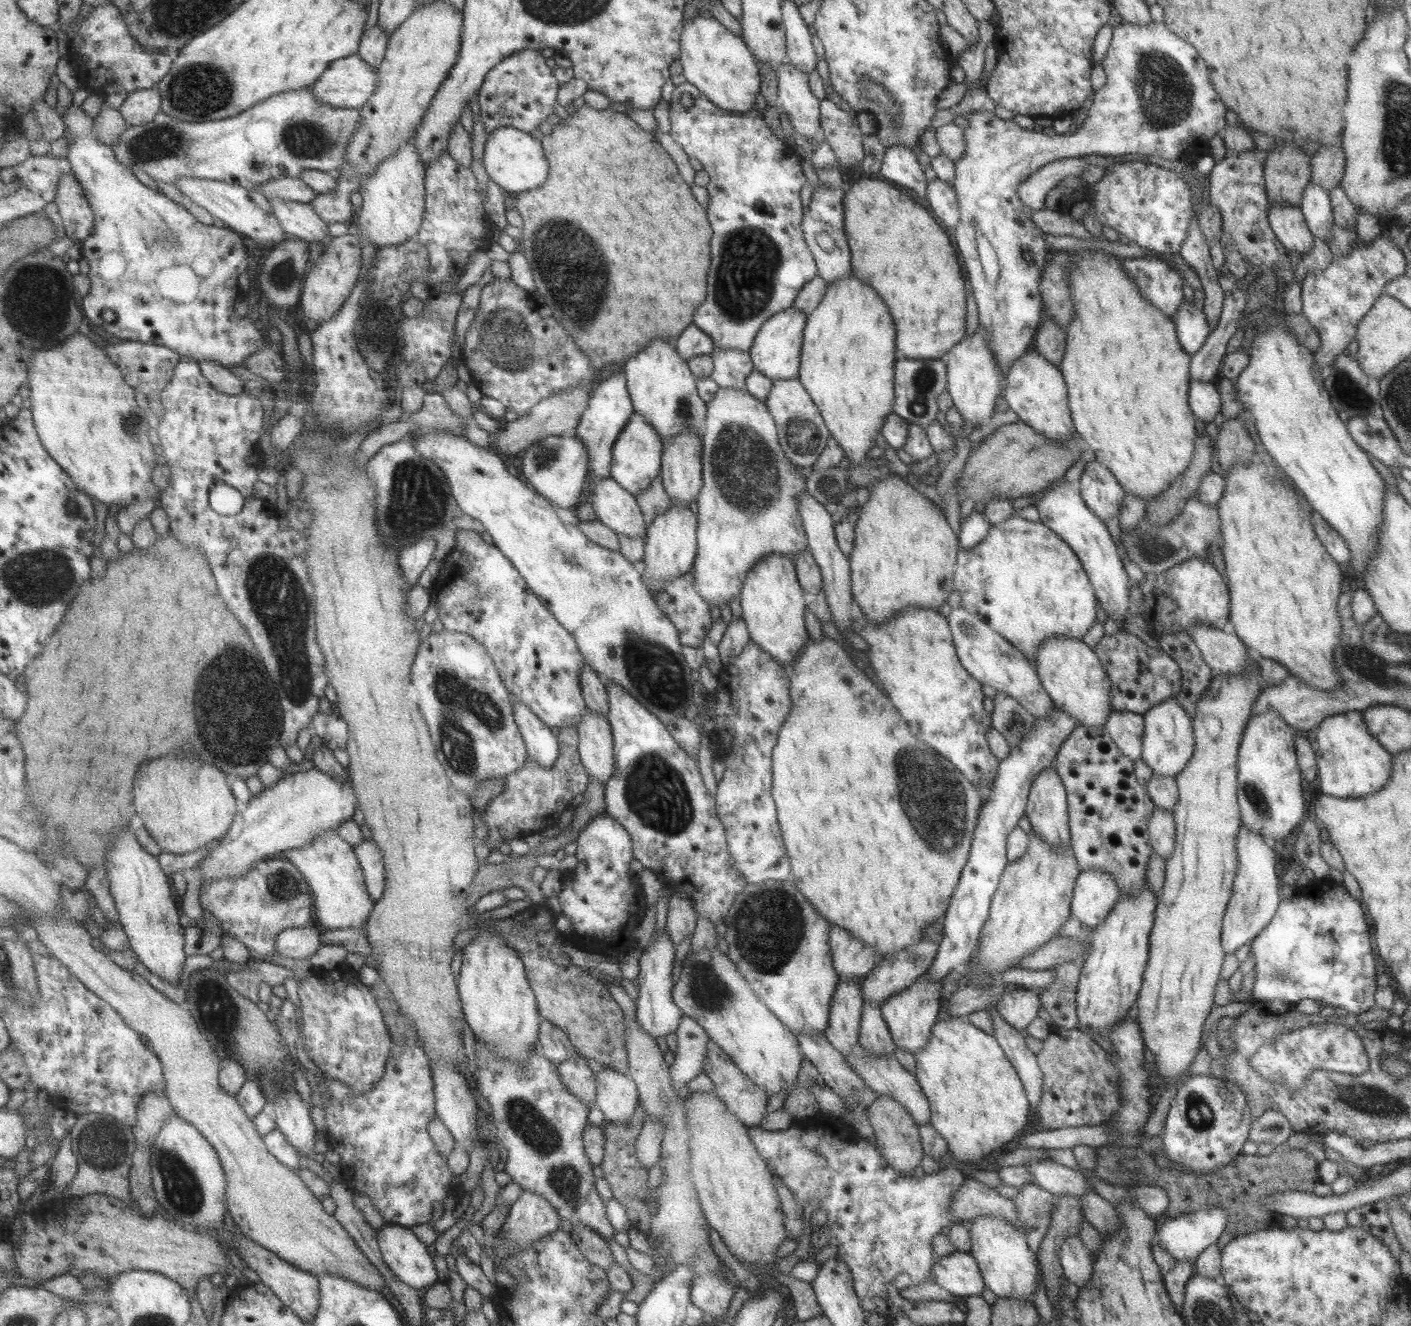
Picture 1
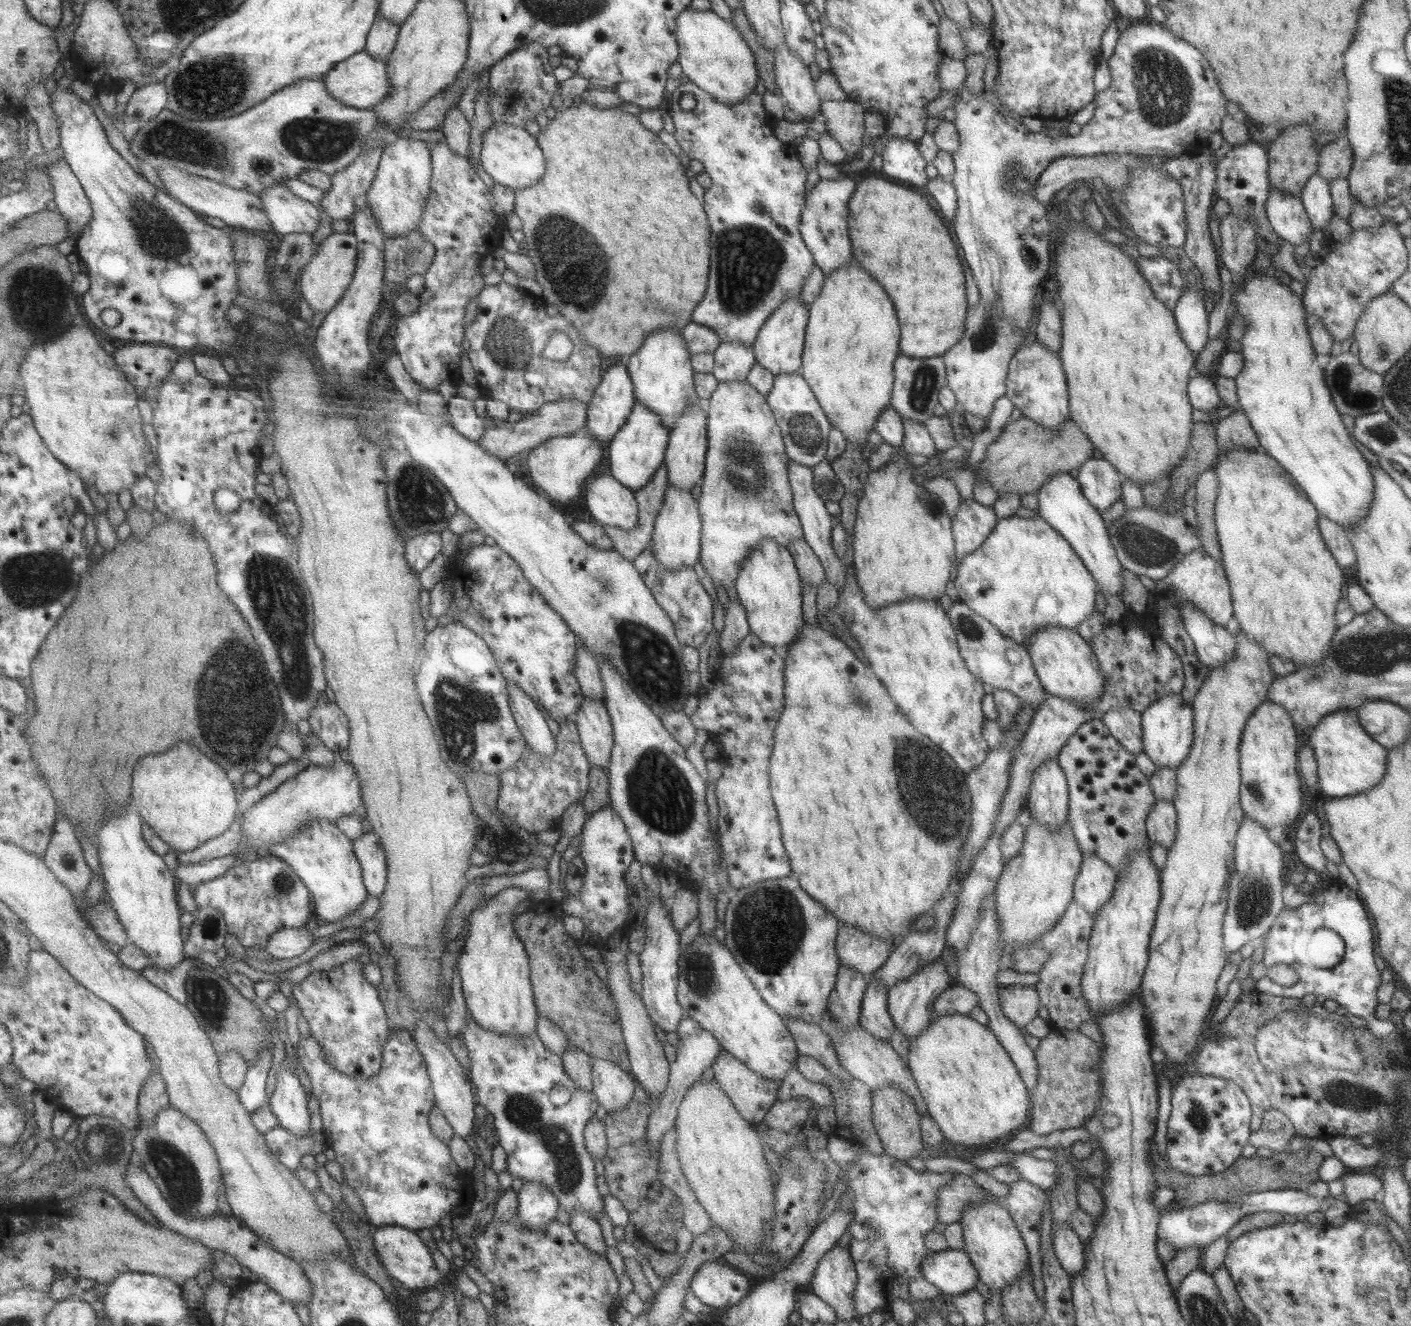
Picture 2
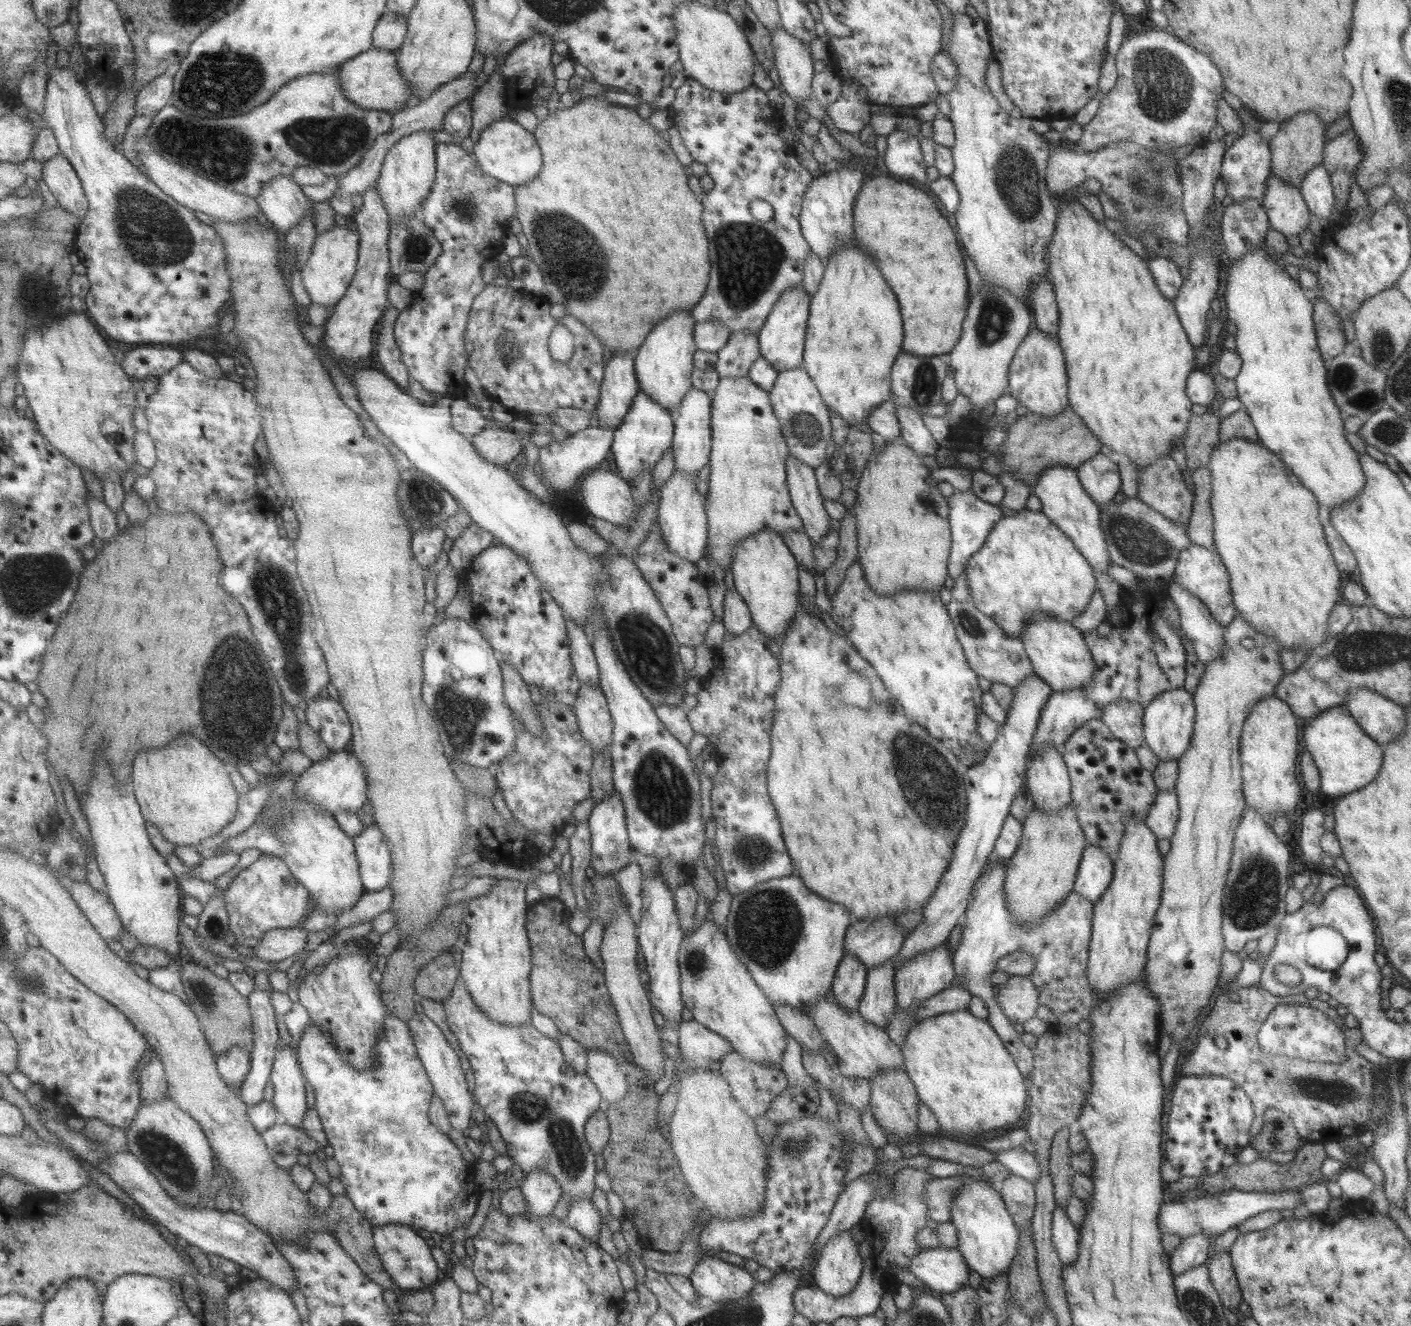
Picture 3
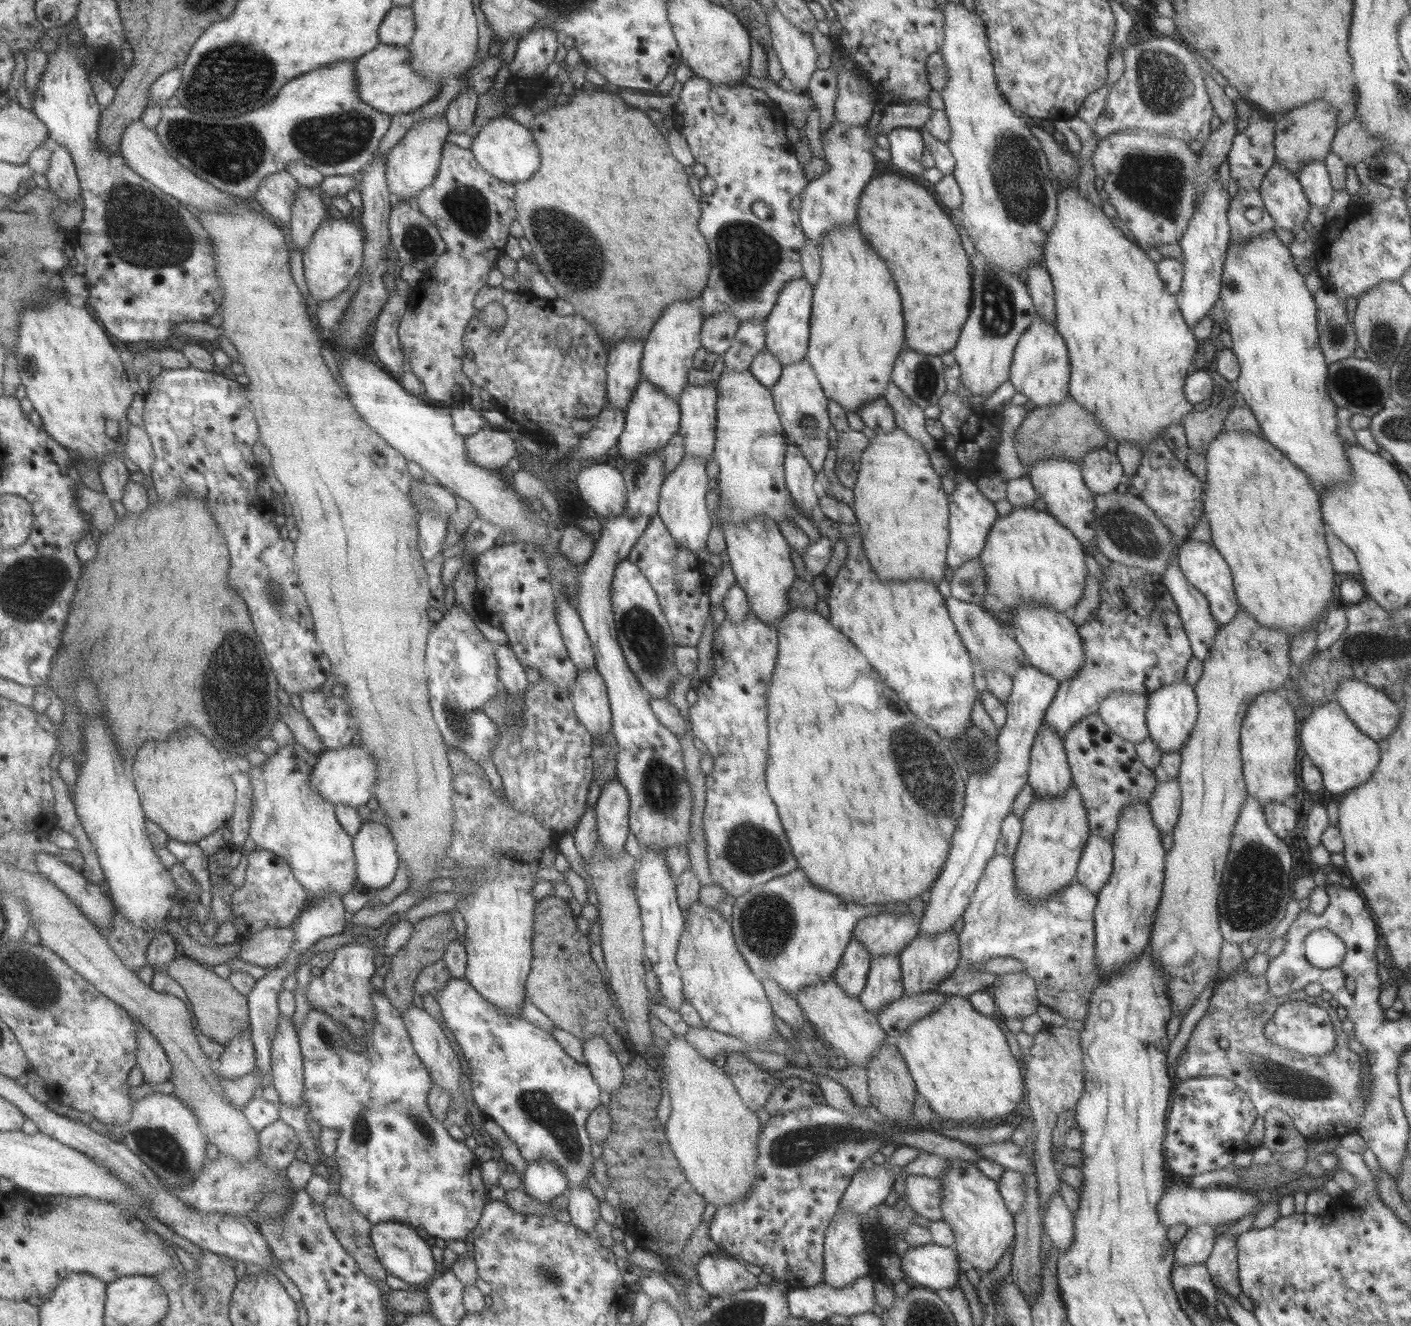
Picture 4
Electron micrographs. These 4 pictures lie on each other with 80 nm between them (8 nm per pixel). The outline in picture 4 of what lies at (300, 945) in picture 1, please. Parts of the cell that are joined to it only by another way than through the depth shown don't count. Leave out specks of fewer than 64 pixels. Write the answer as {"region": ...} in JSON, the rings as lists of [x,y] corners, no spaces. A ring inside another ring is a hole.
{"region":[[[268,927],[259,934],[254,934],[249,940],[240,940],[242,951],[238,958],[263,968],[275,967],[289,956],[296,940],[294,927]]]}

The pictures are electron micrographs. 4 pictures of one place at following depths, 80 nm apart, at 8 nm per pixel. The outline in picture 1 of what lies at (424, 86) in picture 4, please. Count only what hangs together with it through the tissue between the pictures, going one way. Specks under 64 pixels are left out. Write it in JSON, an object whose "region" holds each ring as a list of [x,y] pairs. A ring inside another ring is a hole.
{"region":[[[359,54],[332,62],[312,90],[321,103],[336,108],[357,109],[375,92],[379,78],[376,70],[360,58]]]}

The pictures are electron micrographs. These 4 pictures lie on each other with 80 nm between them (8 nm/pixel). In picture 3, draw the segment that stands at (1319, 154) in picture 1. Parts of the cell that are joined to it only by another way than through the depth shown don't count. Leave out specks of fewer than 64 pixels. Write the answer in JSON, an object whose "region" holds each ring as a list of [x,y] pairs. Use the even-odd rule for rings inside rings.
{"region":[[[1351,126],[1345,132],[1335,136],[1333,140],[1326,142],[1322,157],[1323,160],[1320,164],[1325,167],[1327,173],[1339,170],[1353,173],[1356,170],[1363,157],[1359,141],[1357,141]]]}

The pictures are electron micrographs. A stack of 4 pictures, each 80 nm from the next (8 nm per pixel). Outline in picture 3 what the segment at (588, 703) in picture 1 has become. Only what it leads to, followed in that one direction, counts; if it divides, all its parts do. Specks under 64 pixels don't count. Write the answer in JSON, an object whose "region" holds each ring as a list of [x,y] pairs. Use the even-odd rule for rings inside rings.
{"region":[[[566,620],[566,625],[567,646],[576,679],[580,685],[598,686],[598,667],[596,666],[590,637],[573,621]]]}

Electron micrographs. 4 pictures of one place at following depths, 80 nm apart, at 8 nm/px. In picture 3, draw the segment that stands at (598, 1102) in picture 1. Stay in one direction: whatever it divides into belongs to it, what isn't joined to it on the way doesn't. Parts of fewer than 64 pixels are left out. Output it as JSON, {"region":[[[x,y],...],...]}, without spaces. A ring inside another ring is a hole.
{"region":[[[587,1048],[585,1072],[608,1105],[621,1101],[627,1095],[625,1071],[604,1050]]]}

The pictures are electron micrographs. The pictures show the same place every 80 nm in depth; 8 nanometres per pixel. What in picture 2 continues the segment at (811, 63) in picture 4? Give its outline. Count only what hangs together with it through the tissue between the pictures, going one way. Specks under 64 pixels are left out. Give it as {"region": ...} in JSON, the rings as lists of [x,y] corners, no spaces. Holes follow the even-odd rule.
{"region":[[[784,42],[774,49],[774,81],[776,82],[783,104],[795,114],[799,114],[801,120],[809,123],[820,112],[820,100],[814,91],[814,82],[809,75],[809,69],[796,54],[789,52]]]}

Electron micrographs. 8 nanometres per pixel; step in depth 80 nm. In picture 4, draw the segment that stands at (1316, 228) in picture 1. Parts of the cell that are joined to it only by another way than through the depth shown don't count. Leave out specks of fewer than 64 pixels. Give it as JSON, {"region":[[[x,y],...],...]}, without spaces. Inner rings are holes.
{"region":[[[1311,161],[1299,169],[1297,180],[1311,206],[1324,210],[1334,195],[1329,174],[1323,161]]]}

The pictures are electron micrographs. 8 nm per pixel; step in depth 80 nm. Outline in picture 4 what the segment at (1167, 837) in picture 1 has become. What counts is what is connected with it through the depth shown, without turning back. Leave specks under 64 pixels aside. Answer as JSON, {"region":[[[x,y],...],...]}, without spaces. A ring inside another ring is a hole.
{"region":[[[1176,779],[1157,784],[1148,802],[1153,826],[1163,835],[1172,832],[1179,818],[1181,793]]]}

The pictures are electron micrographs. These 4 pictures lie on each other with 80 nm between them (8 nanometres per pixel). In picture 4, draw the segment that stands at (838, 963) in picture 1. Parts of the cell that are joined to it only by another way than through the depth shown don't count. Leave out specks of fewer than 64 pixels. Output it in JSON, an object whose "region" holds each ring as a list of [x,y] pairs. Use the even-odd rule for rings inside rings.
{"region":[[[926,897],[910,902],[906,914],[889,912],[860,918],[851,936],[864,946],[870,958],[900,953],[918,931]]]}

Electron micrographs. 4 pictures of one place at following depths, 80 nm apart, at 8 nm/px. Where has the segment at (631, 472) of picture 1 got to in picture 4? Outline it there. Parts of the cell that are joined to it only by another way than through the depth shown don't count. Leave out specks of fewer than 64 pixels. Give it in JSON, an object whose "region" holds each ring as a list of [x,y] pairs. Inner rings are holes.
{"region":[[[645,379],[635,387],[624,412],[624,425],[616,442],[617,452],[624,461],[637,458],[646,452],[660,454],[667,441],[678,432],[679,409],[675,398],[665,396]]]}

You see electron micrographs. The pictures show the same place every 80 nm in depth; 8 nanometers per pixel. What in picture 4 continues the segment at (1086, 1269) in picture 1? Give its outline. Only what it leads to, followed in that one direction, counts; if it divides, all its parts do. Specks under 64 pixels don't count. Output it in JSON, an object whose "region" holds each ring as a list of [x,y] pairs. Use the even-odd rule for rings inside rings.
{"region":[[[1059,1192],[1051,1195],[1047,1207],[1041,1214],[1043,1228],[1052,1246],[1057,1249],[1059,1255],[1065,1254],[1073,1240],[1074,1218],[1072,1212],[1063,1203]]]}

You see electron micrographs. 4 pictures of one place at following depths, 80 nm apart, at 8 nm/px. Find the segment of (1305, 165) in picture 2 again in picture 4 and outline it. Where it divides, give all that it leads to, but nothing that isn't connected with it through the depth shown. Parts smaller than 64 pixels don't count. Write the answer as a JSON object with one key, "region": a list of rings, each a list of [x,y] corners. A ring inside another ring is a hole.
{"region":[[[1314,101],[1292,109],[1276,119],[1274,136],[1274,162],[1297,177],[1299,169],[1311,161],[1323,161],[1330,153],[1331,140],[1335,136],[1337,111],[1329,104]]]}

